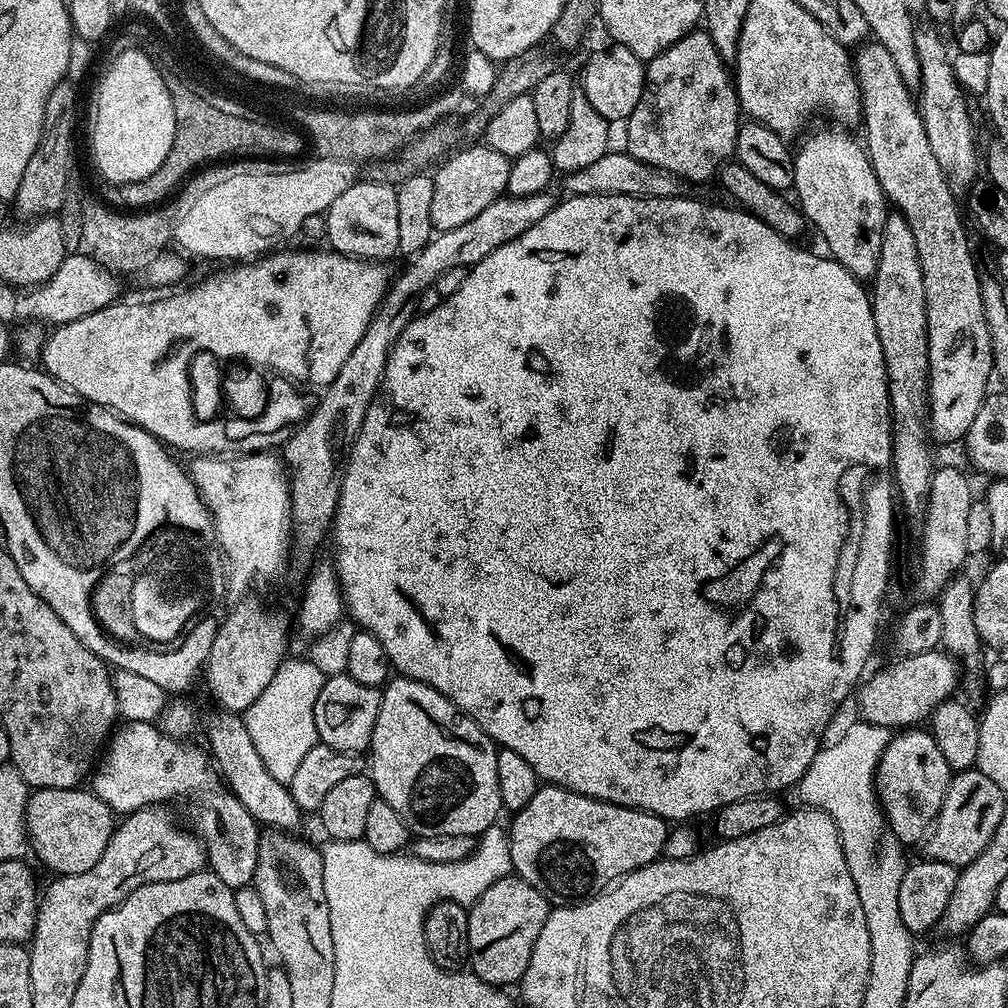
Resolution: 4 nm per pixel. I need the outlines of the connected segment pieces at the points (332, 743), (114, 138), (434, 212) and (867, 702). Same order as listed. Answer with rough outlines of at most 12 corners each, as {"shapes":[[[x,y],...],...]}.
{"shapes":[[[327,677],[314,726],[319,743],[367,753],[380,688]],[[131,47],[96,92],[92,160],[150,178],[174,142],[170,90]],[[483,142],[434,172],[430,222],[454,230],[508,191],[512,160]],[[943,650],[904,656],[869,675],[859,719],[893,730],[923,725],[955,693]]]}

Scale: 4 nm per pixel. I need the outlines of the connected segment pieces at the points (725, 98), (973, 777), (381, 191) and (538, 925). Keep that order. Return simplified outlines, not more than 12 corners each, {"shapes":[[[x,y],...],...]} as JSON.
{"shapes":[[[707,31],[647,61],[626,151],[689,185],[741,123]],[[955,773],[923,855],[958,870],[994,838],[1005,789]],[[361,179],[328,207],[331,251],[388,262],[398,252],[391,183]],[[521,876],[468,914],[472,975],[519,985],[550,901]]]}

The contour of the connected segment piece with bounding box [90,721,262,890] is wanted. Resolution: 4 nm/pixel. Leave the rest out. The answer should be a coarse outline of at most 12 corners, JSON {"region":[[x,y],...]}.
{"region":[[155,723],[107,741],[90,790],[118,816],[186,803],[233,890],[262,830],[209,755]]}

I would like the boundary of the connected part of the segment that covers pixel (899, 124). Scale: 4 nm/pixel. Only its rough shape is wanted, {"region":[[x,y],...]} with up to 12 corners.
{"region":[[855,53],[862,143],[926,286],[928,426],[963,441],[993,379],[957,193],[894,58]]}

